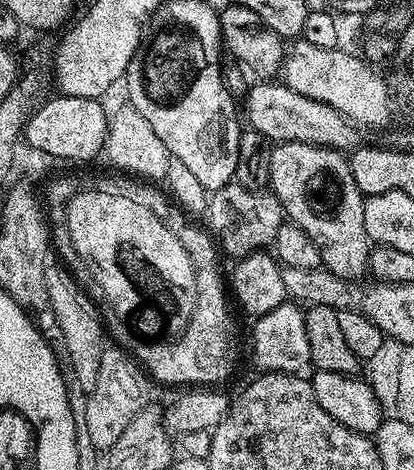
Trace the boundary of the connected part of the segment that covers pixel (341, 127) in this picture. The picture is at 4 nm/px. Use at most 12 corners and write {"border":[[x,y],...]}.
{"border":[[282,82],[252,83],[241,108],[270,142],[354,150],[346,116]]}

